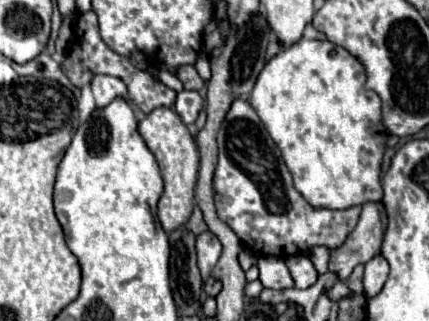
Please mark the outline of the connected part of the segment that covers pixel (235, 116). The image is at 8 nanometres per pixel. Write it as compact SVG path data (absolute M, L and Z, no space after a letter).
M234 100L218 132L218 148L220 156L214 172L218 218L238 234L252 254L286 258L304 250L310 254L316 246L336 250L356 228L360 208L348 208L346 212L314 210L298 196L278 146L270 140L256 110L246 100Z

